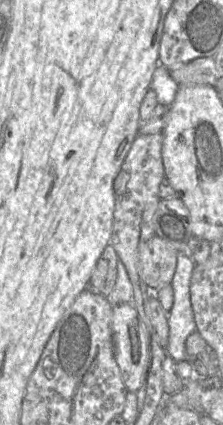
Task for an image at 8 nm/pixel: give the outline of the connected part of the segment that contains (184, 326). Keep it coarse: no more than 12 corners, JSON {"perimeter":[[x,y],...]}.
{"perimeter":[[178,253],[171,281],[174,302],[167,313],[166,354],[187,356],[186,339],[197,331],[190,302],[195,265]]}

